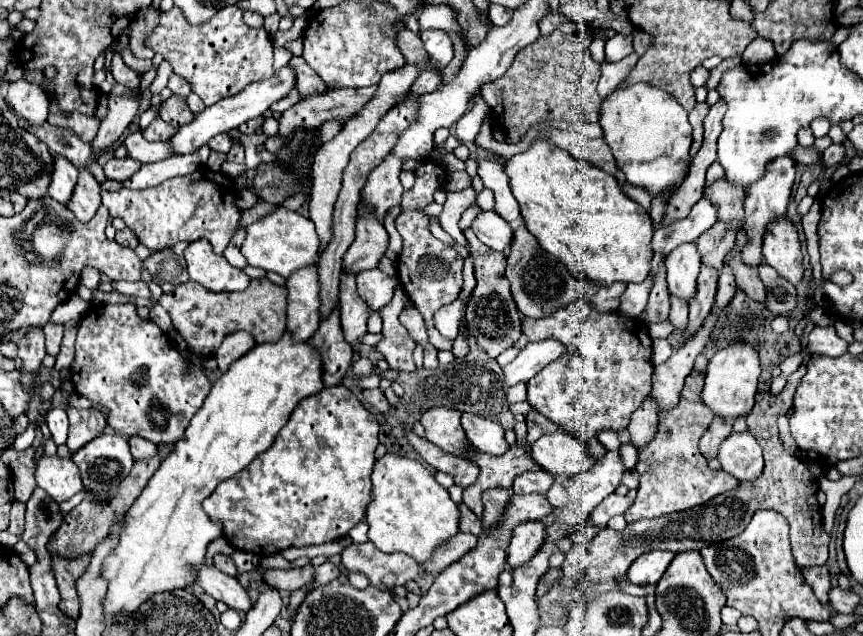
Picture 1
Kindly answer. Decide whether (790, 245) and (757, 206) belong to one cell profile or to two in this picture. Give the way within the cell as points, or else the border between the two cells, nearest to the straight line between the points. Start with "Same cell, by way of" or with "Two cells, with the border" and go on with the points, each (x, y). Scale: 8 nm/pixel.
Two cells, with the border (764, 262), (762, 240), (765, 229), (768, 228), (768, 224), (785, 214)

